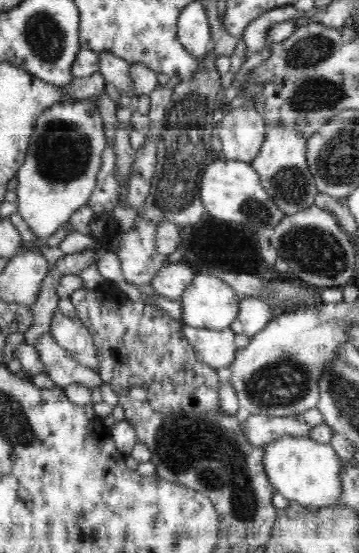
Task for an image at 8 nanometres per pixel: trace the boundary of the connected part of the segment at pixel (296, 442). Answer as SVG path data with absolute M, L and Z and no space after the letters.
M281 436L279 440L271 444L263 444L265 447L265 467L267 478L275 487L276 492L280 492L290 502L298 502L301 506L311 509L333 509L341 505L341 496L343 485L341 485L341 458L333 449L331 443L323 444L310 437L304 436Z

